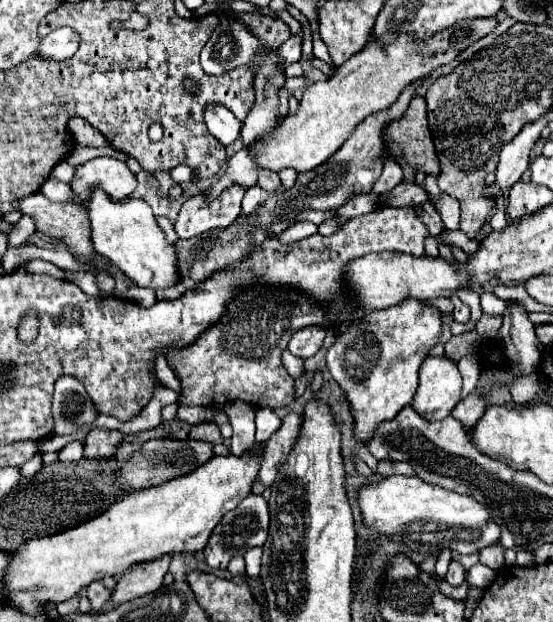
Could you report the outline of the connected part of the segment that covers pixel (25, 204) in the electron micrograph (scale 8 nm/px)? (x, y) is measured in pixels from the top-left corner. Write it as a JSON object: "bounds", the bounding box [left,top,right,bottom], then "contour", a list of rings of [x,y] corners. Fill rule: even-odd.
{"bounds":[18,191,110,275],"contour":[[[40,191],[26,197],[22,201],[22,205],[18,207],[24,215],[30,215],[34,217],[36,221],[36,229],[52,239],[58,239],[62,241],[68,251],[80,259],[80,263],[86,263],[90,265],[90,273],[108,273],[110,275],[110,261],[102,255],[98,255],[94,251],[94,245],[92,245],[92,239],[90,239],[90,221],[88,221],[88,215],[86,215],[86,207],[84,205],[76,205],[76,203],[52,203],[48,201]]]}

